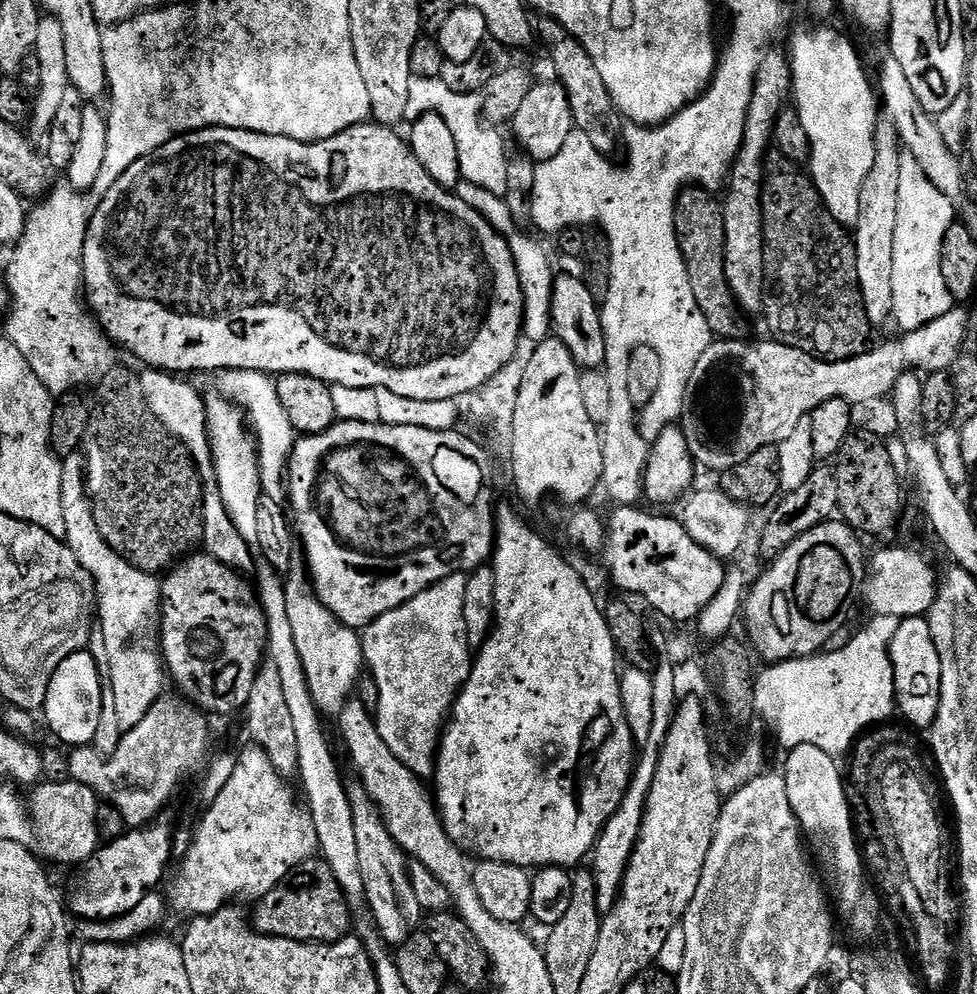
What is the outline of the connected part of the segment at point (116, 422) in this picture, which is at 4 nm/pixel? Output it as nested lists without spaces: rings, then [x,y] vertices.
[[[123,366],[114,367],[104,378],[95,383],[94,391],[96,393],[90,396],[92,405],[90,426],[86,426],[86,438],[82,449],[82,456],[86,461],[86,496],[88,492],[89,498],[92,499],[90,515],[94,518],[100,537],[118,555],[126,558],[126,562],[130,562],[135,568],[143,572],[163,573],[165,570],[171,569],[181,558],[187,557],[195,549],[192,547],[195,544],[197,547],[198,541],[204,535],[204,483],[200,481],[200,470],[196,466],[194,457],[186,450],[186,446],[182,446],[180,439],[174,434],[170,434],[170,430],[166,430],[166,426],[162,426],[162,422],[158,422],[154,410],[150,410],[150,406],[146,402],[146,394],[142,394],[139,371],[131,372],[130,369],[123,368]]]

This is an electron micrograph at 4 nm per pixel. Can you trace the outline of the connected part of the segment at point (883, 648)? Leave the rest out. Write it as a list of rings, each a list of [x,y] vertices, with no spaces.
[[[895,616],[871,617],[872,621],[855,633],[853,640],[842,650],[833,653],[821,651],[814,656],[805,656],[802,660],[781,660],[769,663],[755,673],[754,690],[755,715],[765,716],[776,727],[776,736],[784,750],[798,746],[818,746],[826,754],[837,758],[855,745],[858,737],[873,726],[883,725],[897,711],[896,683],[890,658],[890,642],[898,630],[900,620]]]

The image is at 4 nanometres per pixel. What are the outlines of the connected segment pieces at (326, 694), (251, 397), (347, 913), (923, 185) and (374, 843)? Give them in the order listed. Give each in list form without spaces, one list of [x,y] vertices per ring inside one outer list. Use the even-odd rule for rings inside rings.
[[[302,573],[287,577],[284,589],[290,627],[294,630],[294,646],[298,646],[298,658],[302,658],[302,670],[306,670],[316,708],[325,717],[339,717],[361,683],[360,671],[363,673],[366,668],[361,633],[346,626],[319,600],[313,581],[306,576],[304,580]]]
[[[225,370],[219,373],[218,380],[219,393],[243,409],[247,423],[256,437],[256,447],[260,453],[260,485],[263,495],[272,501],[283,501],[286,496],[288,462],[292,459],[292,448],[296,445],[298,433],[293,428],[290,418],[286,418],[286,409],[278,399],[273,377],[263,372]]]
[[[323,858],[302,862],[274,890],[255,901],[256,909],[250,912],[250,923],[263,936],[281,936],[303,944],[333,944],[349,935],[354,928],[354,913]]]
[[[904,158],[900,161],[900,177],[898,178],[898,226],[894,226],[894,269],[893,269],[893,295],[892,320],[900,327],[901,333],[913,332],[934,322],[936,318],[942,318],[955,307],[956,301],[953,299],[943,281],[942,275],[942,238],[946,238],[946,230],[957,219],[958,212],[955,212],[953,201],[948,199],[946,194],[942,194],[929,182],[922,166],[911,158]],[[932,208],[932,216],[924,216],[924,212]]]
[[[352,786],[348,788],[348,796],[353,808],[362,886],[366,886],[367,911],[384,941],[390,946],[399,946],[422,924],[422,909],[408,877],[409,861],[404,851],[396,844],[390,830],[386,830],[384,819],[380,817],[380,810],[368,797],[368,792],[359,786]]]

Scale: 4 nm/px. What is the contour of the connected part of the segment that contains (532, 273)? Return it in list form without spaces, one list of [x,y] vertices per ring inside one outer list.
[[[461,180],[460,185],[454,191],[458,198],[462,198],[462,202],[466,202],[466,206],[478,210],[478,214],[482,214],[482,218],[486,218],[486,222],[490,222],[490,226],[494,226],[498,235],[508,241],[524,295],[526,336],[531,341],[541,344],[543,340],[549,339],[552,332],[552,282],[554,271],[552,272],[552,264],[548,261],[547,250],[538,241],[531,240],[524,233],[525,229],[517,224],[516,219],[510,214],[504,197],[490,194],[490,190],[482,190],[482,186],[474,186],[474,182],[466,182],[465,180]]]

